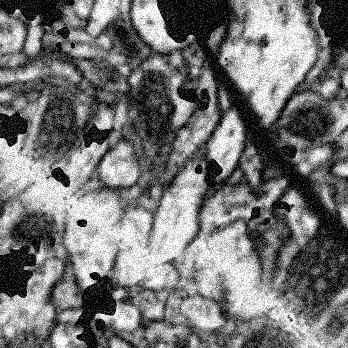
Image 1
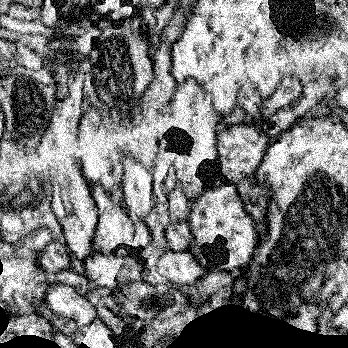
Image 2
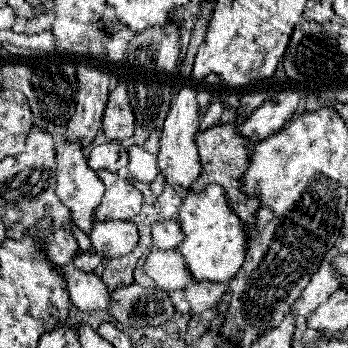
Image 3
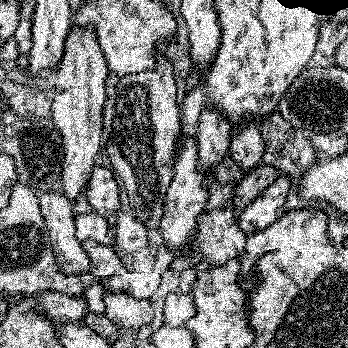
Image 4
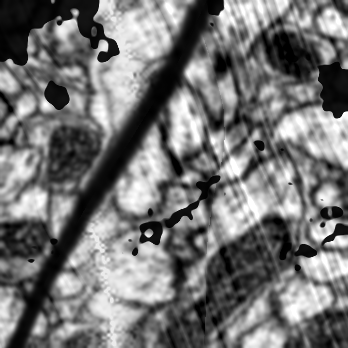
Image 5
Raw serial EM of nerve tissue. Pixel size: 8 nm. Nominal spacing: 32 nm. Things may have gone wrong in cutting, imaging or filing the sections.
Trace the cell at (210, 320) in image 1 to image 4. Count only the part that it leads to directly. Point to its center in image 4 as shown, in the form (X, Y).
(179, 343)

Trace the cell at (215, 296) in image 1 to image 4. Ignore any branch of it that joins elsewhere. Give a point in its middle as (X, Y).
(179, 309)

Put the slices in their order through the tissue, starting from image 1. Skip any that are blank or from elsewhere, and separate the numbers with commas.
1, 2, 3, 5, 4

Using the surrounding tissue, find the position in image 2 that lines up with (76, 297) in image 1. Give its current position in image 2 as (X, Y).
(66, 262)

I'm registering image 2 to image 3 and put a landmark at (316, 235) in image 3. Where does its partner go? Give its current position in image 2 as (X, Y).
(325, 230)

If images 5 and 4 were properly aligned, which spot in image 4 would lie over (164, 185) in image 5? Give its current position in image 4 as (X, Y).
(198, 216)

